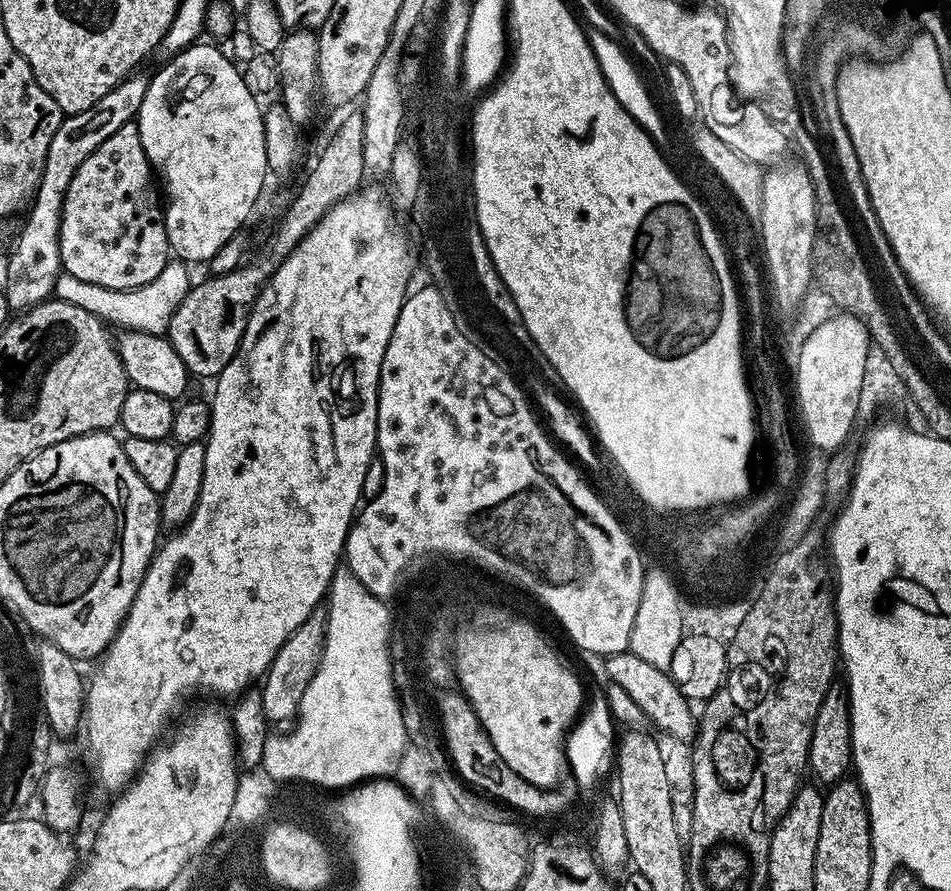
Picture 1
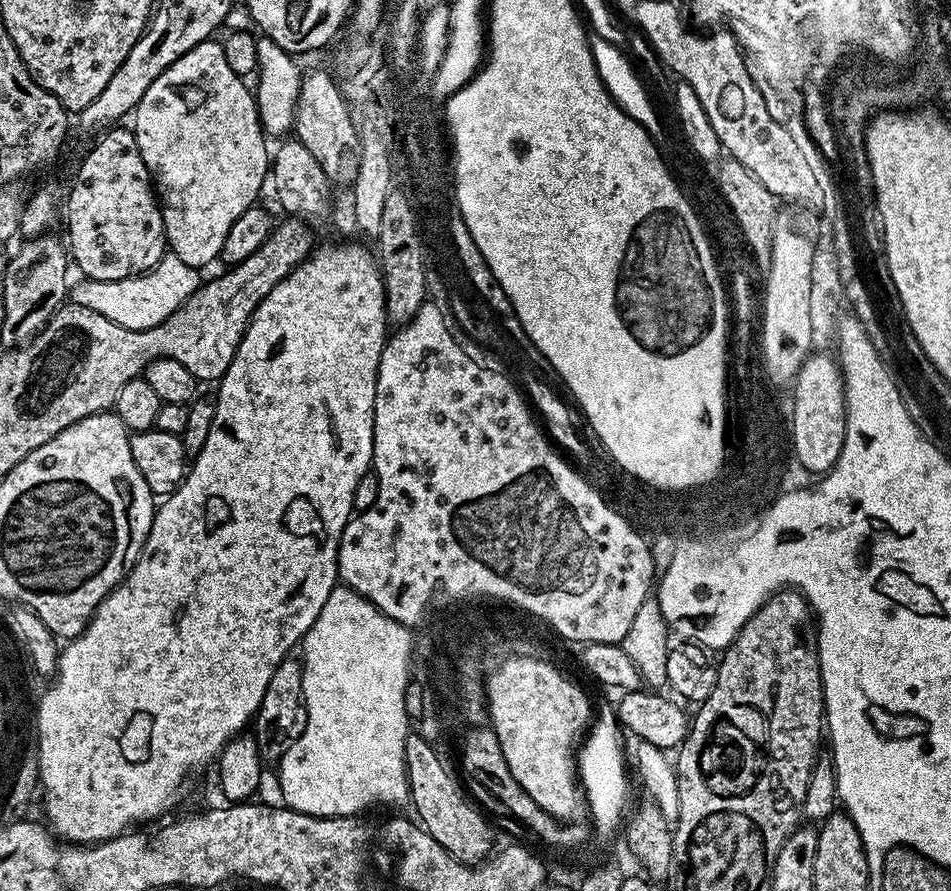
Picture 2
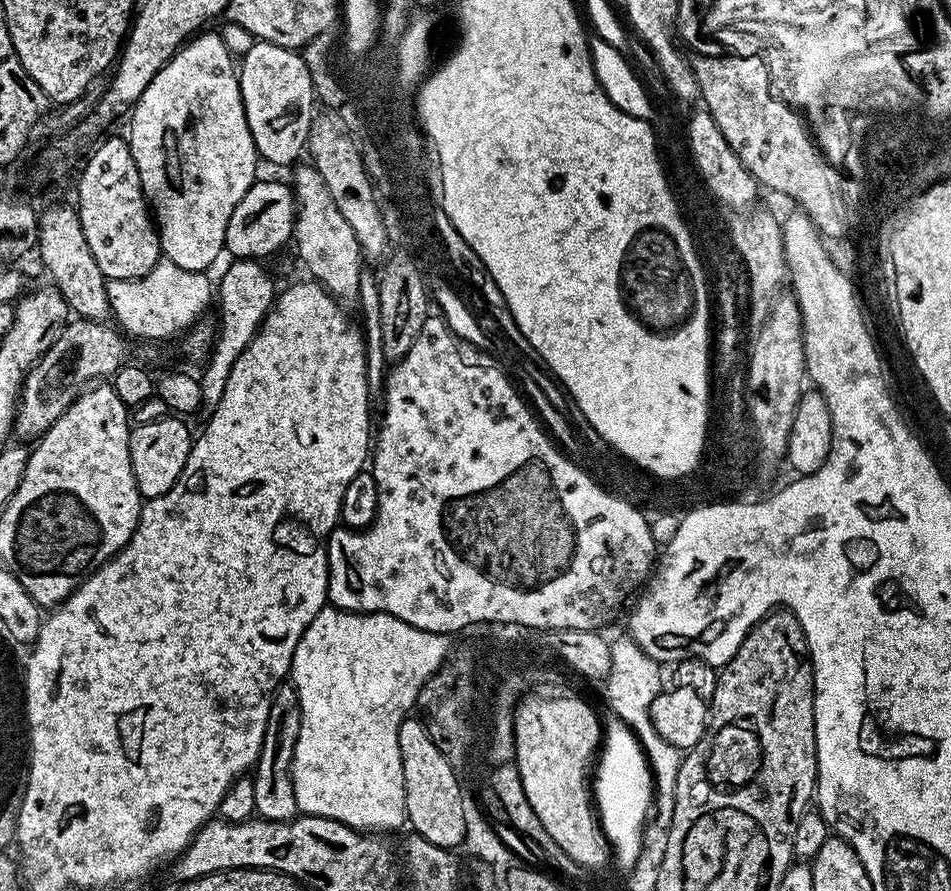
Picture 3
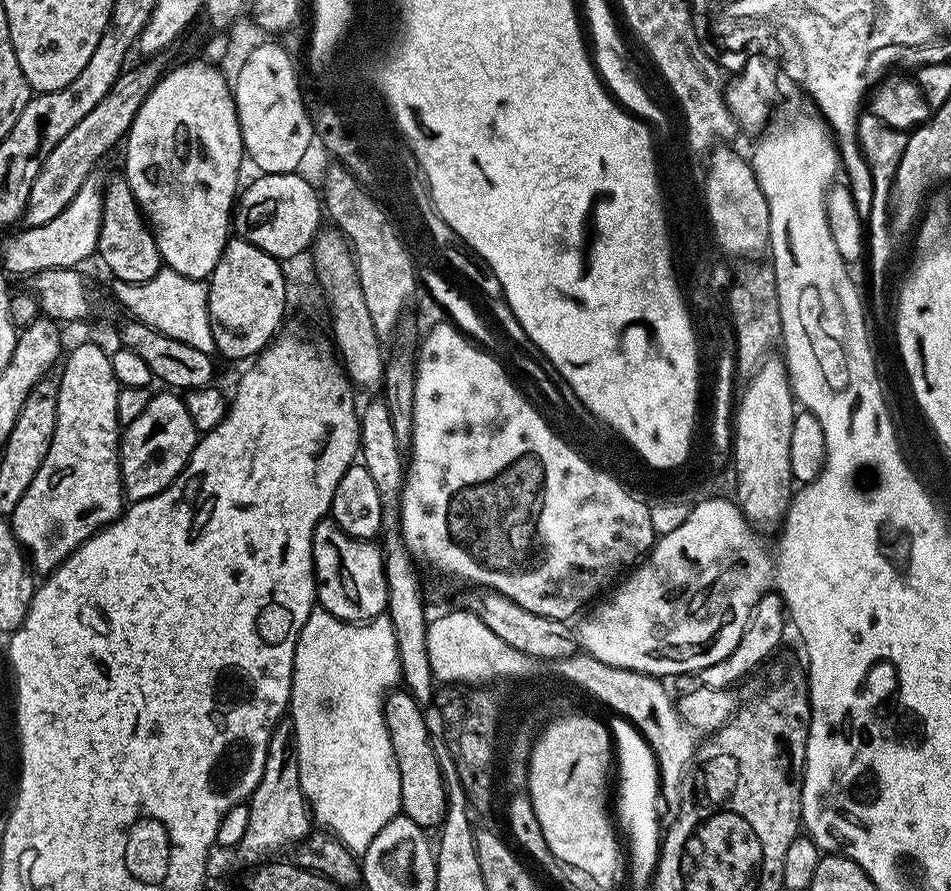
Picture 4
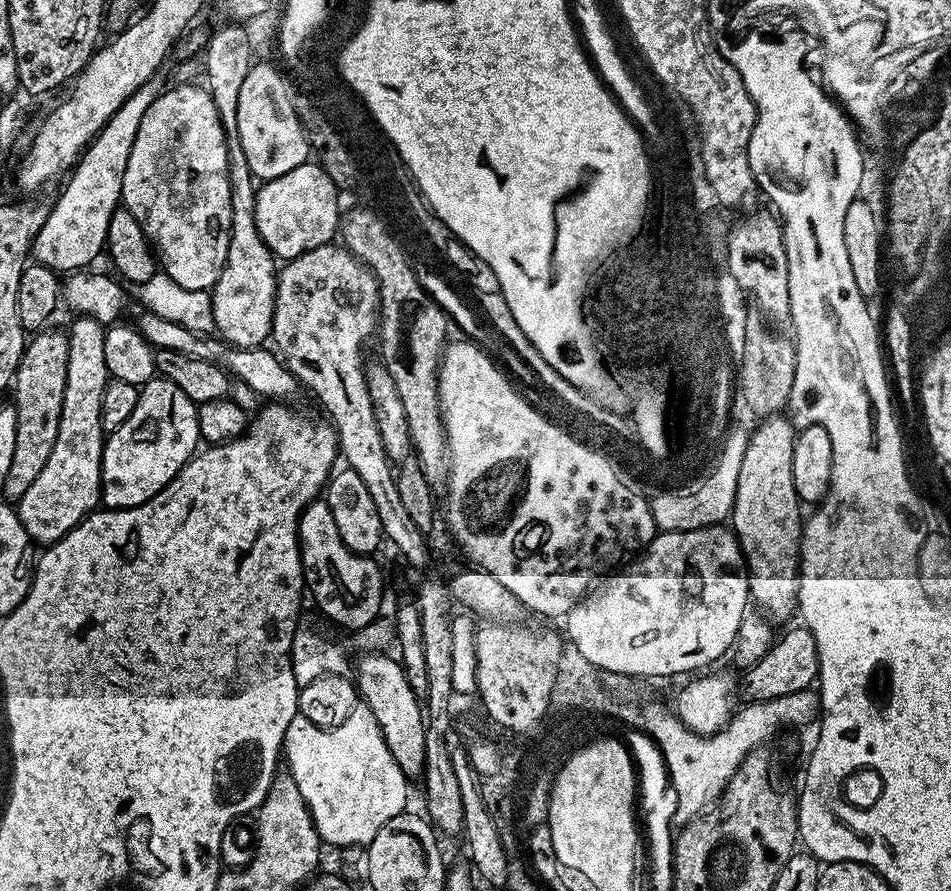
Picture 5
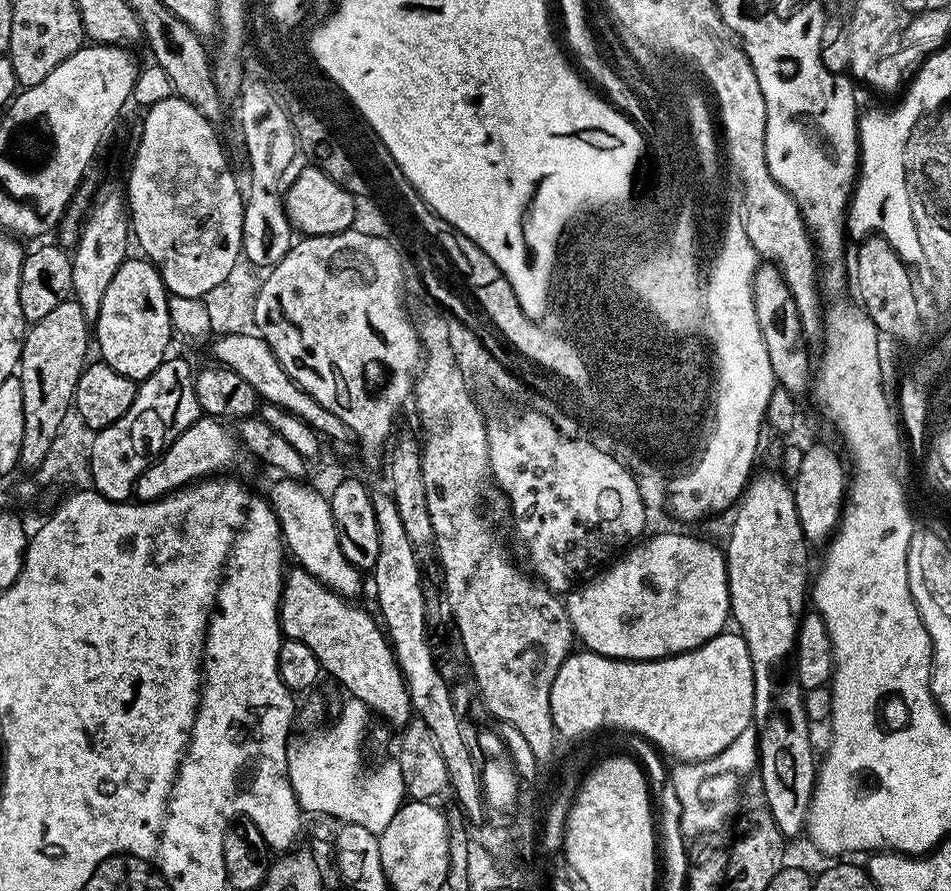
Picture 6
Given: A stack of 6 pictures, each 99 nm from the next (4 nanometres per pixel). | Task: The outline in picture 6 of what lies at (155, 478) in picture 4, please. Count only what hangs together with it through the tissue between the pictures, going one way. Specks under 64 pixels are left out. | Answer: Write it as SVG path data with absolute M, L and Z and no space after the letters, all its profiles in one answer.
M165 358L158 366L158 370L154 370L154 374L150 374L145 380L139 381L136 397L130 406L130 410L126 410L126 414L122 414L122 418L118 418L118 422L106 426L101 432L97 432L94 435L93 448L90 450L88 458L89 468L92 471L92 488L108 500L127 501L129 497L133 495L137 478L141 476L195 420L201 419L202 411L195 394L194 368L191 368L184 360L172 359L173 358Z

